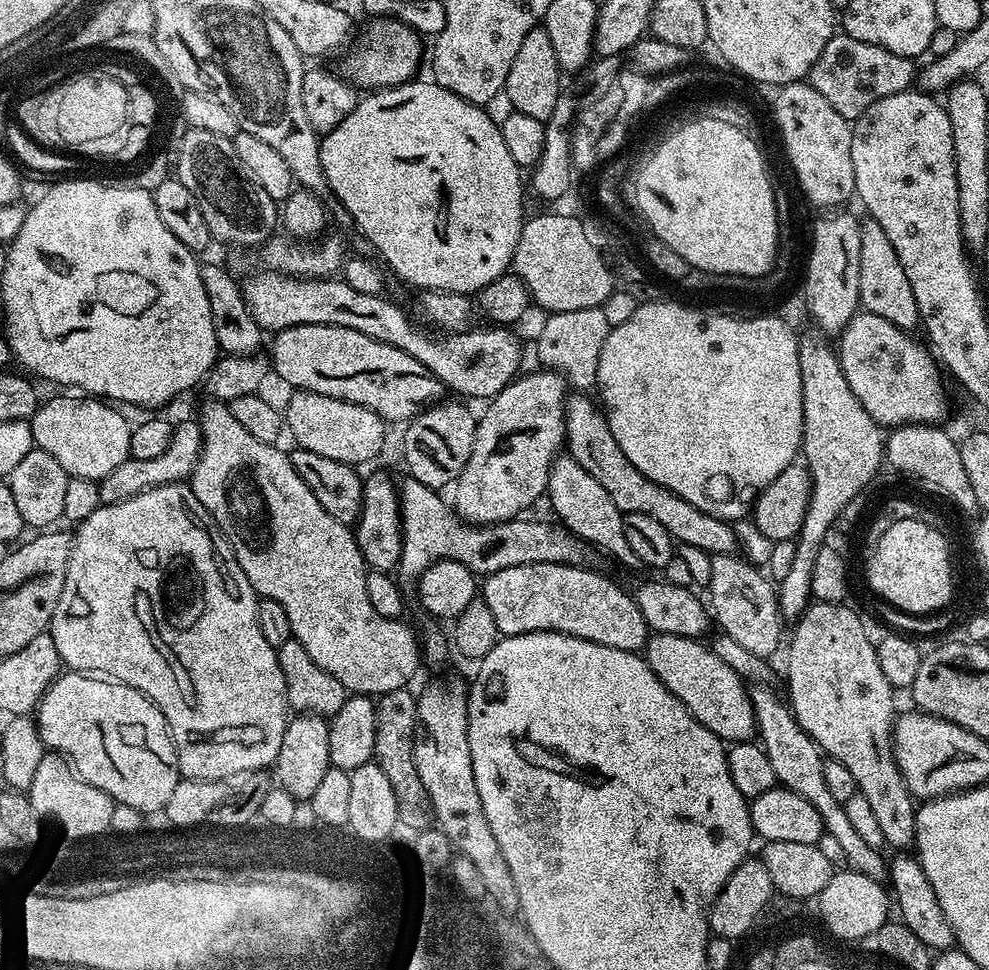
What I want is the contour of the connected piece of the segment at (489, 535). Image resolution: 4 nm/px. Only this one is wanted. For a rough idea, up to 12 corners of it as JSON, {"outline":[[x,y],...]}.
{"outline":[[399,481],[398,576],[439,560],[480,578],[585,563],[560,522],[469,524],[437,489]]}

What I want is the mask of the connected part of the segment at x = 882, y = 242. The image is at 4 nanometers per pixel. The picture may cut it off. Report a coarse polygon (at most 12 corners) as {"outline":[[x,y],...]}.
{"outline":[[860,220],[863,311],[921,327],[906,270],[886,230]]}

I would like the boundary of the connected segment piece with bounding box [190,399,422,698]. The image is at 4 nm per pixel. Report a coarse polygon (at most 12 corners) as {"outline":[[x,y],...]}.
{"outline":[[209,399],[190,477],[257,597],[349,693],[408,688],[353,529]]}

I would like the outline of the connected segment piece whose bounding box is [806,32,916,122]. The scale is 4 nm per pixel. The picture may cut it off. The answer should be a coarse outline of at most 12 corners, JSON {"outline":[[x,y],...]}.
{"outline":[[834,34],[807,81],[849,122],[907,91],[911,57]]}

